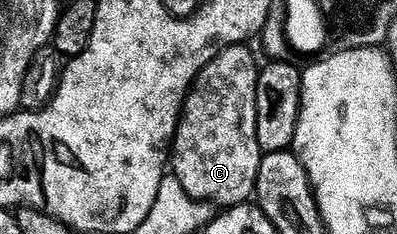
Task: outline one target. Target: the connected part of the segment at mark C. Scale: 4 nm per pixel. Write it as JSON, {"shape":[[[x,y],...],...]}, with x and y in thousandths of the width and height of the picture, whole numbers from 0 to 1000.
{"shape":[[[607,188],[557,209],[501,308],[501,333],[481,368],[471,423],[461,436],[461,479],[451,504],[451,538],[441,551],[436,632],[426,654],[436,744],[463,816],[484,855],[521,863],[539,885],[625,872],[642,842],[647,731],[657,731],[665,654],[647,611],[647,338],[657,278],[655,265],[642,265],[640,235],[622,205],[620,188]]]}

